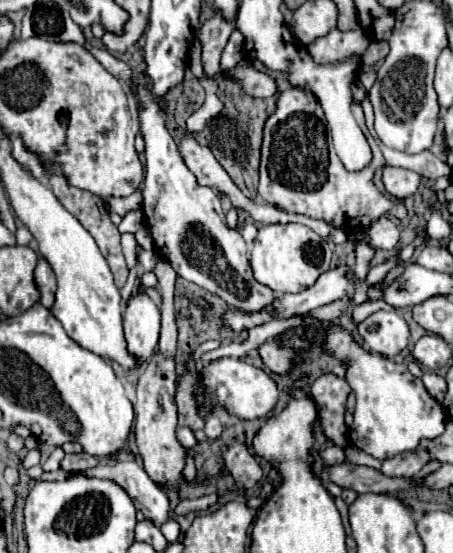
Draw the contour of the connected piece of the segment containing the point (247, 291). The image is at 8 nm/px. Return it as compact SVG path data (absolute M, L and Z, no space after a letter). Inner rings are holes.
M136 78L136 86L140 106L140 130L146 142L146 178L142 208L154 244L158 244L160 256L176 270L176 276L182 276L184 280L218 294L232 308L256 312L264 306L270 306L270 302L274 302L274 292L254 278L248 262L248 246L238 230L226 226L218 194L212 188L198 186L196 176L186 168L176 142L164 126L158 98L152 94L150 88L144 88L144 82L140 78ZM154 234L162 234L162 240L156 240Z

